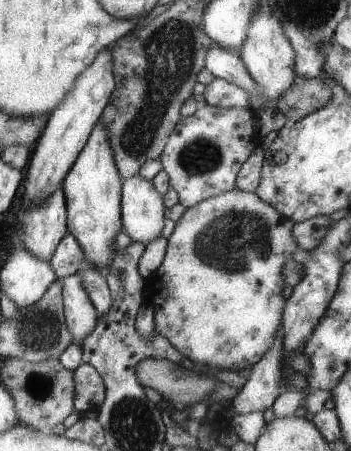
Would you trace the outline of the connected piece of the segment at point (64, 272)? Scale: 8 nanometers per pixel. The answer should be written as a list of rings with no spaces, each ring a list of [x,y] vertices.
[[[67,232],[56,245],[48,264],[56,278],[60,278],[76,273],[83,259],[78,241]]]

